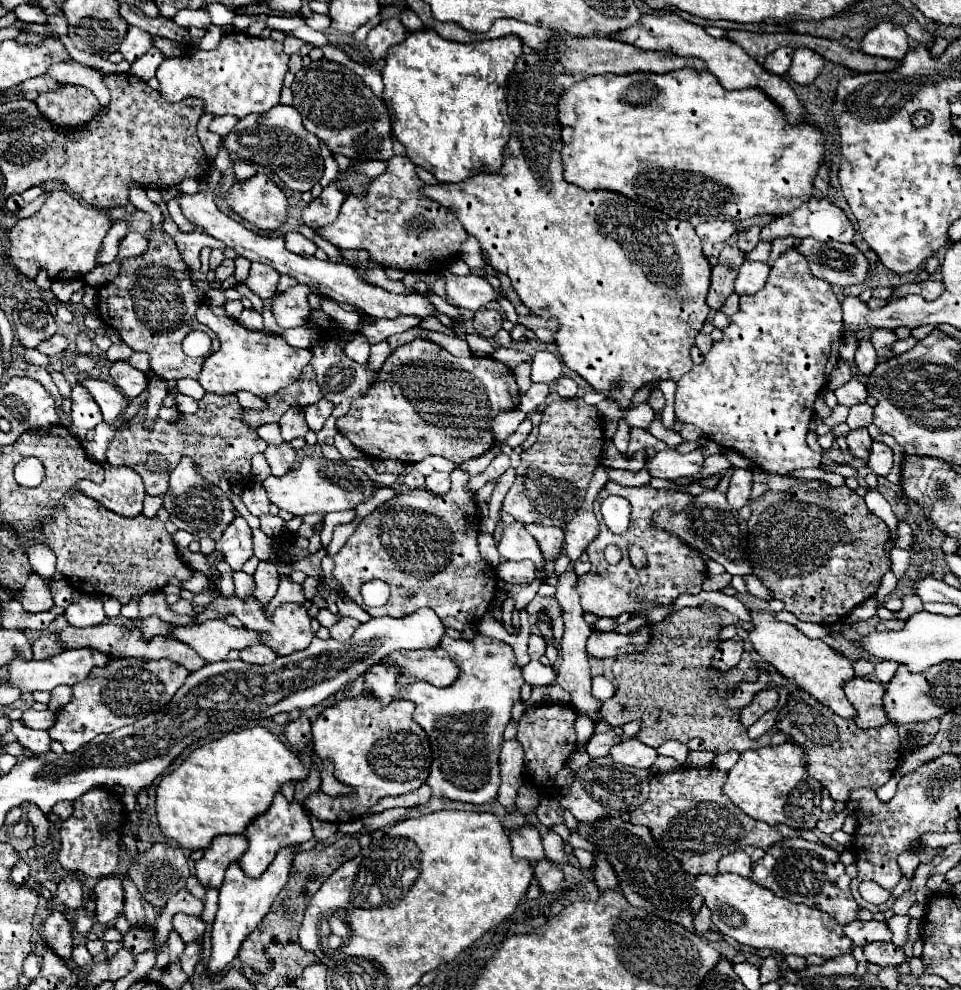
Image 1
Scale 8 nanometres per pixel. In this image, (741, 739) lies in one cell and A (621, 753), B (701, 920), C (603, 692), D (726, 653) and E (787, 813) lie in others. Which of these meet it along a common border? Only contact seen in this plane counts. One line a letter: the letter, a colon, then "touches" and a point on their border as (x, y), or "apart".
A: touches (645, 744)
B: apart
C: touches (613, 693)
D: touches (713, 655)
E: touches (766, 746)

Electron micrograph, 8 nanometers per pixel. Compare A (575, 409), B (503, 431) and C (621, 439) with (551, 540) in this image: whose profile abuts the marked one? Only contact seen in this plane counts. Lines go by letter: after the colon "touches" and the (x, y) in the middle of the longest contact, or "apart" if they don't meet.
A: touches (543, 525)
B: apart
C: apart

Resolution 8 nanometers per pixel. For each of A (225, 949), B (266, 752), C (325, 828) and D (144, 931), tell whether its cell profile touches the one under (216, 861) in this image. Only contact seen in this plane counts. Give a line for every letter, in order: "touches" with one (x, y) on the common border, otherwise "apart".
A: touches (225, 872)
B: touches (219, 835)
C: apart
D: apart

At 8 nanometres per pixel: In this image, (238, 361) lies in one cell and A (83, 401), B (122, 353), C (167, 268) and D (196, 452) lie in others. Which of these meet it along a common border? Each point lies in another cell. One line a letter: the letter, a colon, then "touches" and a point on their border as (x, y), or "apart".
A: apart
B: apart
C: touches (209, 328)
D: touches (221, 394)

